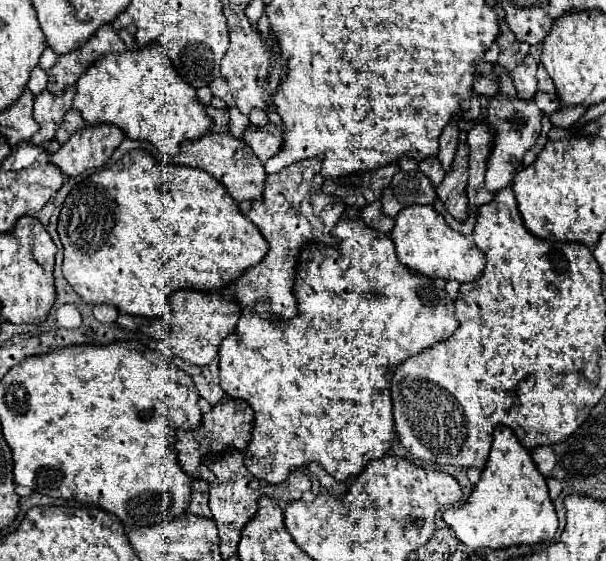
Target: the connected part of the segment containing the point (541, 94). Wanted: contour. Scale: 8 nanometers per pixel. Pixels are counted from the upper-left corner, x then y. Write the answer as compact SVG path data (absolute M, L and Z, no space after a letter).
M540 64L538 66L538 92L536 92L536 96L534 96L534 100L536 100L536 104L538 104L538 108L544 112L544 114L554 114L554 112L558 112L560 108L562 108L562 102L558 102L558 94L556 94L556 90L554 90L554 84L552 84L552 80L550 80L550 76L546 74L546 70L544 70L544 66Z

